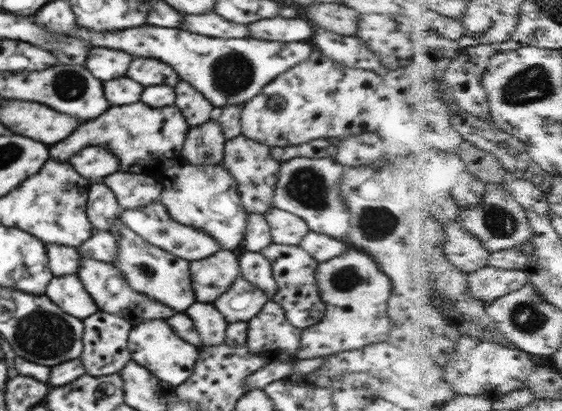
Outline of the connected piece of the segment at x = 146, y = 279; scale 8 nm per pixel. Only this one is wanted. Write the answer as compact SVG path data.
M122 217L117 219L110 233L118 240L118 257L111 263L122 272L131 289L178 312L187 311L190 305L197 302L190 279L189 262L148 243L126 227Z

